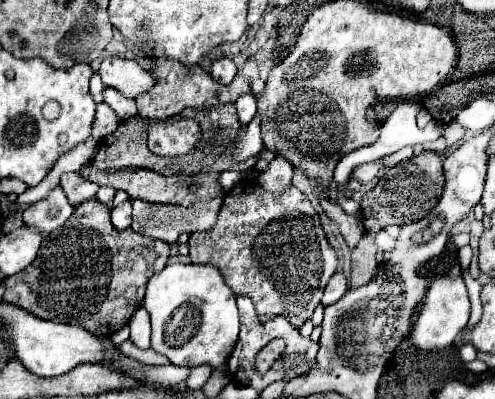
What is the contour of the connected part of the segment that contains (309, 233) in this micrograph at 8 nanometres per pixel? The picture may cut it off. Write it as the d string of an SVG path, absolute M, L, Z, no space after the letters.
M242 181L226 195L218 215L218 223L206 233L190 235L190 259L194 265L210 263L218 267L226 285L236 295L248 295L252 299L258 309L260 321L284 315L294 327L300 327L312 317L314 309L320 305L322 291L338 265L336 253L326 241L324 231L320 227L320 217L312 211L312 207L304 205L306 199L296 187L290 187L280 197L272 197L256 181Z

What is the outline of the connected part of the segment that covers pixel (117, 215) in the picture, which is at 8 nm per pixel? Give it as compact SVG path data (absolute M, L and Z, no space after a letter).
M132 201L120 203L118 207L112 209L112 223L118 231L130 227L130 217L132 217Z

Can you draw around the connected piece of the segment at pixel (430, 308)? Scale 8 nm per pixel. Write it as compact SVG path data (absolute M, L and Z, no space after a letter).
M448 275L434 277L424 297L424 303L420 305L420 311L408 341L420 349L446 349L454 343L454 337L466 327L468 319L470 319L470 299L468 299L464 279L462 277L450 279Z

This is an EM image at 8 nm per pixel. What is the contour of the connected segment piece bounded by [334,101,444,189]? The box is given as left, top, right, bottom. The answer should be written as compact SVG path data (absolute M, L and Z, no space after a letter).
M402 101L402 103L394 109L394 113L383 122L382 135L376 143L370 145L370 147L362 147L362 149L358 149L358 151L352 151L352 153L348 153L346 157L342 157L342 161L336 165L336 171L334 171L336 187L338 187L338 189L346 187L348 181L350 181L352 169L354 169L356 165L360 165L360 163L370 163L370 161L376 161L376 159L380 159L380 157L393 154L405 146L415 146L427 141L434 141L442 136L444 127L435 120L432 120L424 129L418 128L416 124L418 111L420 111L420 105L418 105L418 103L414 103L414 101Z

